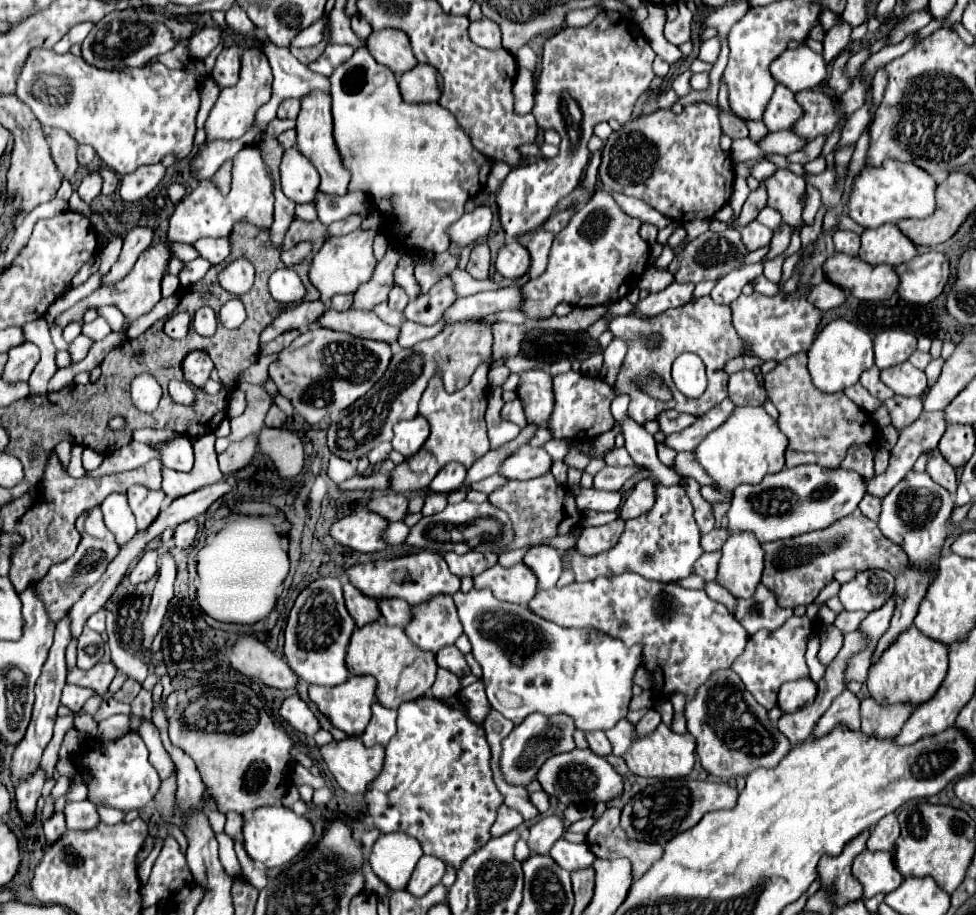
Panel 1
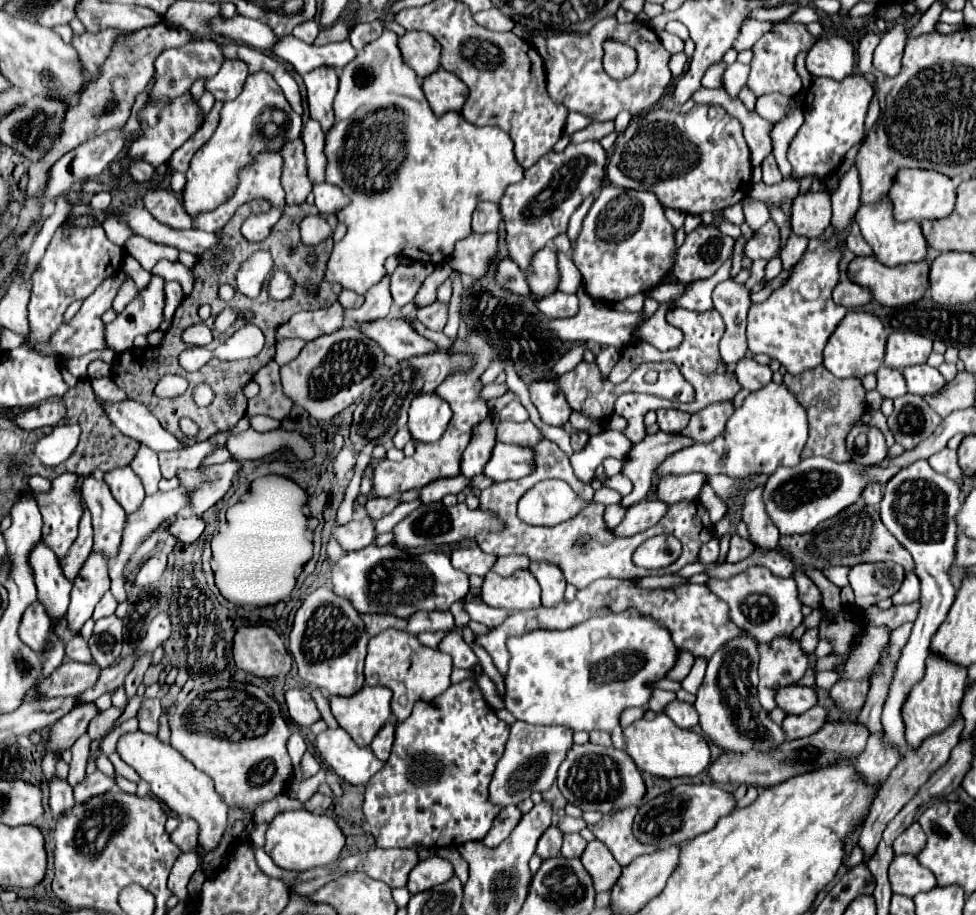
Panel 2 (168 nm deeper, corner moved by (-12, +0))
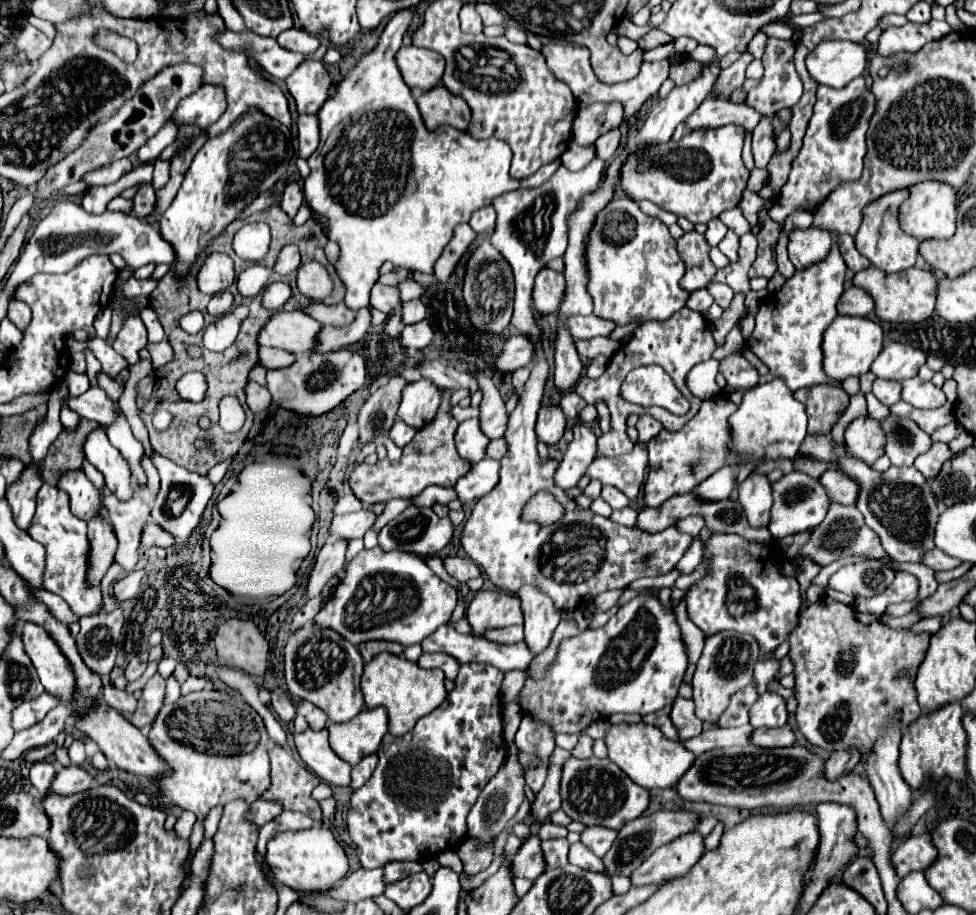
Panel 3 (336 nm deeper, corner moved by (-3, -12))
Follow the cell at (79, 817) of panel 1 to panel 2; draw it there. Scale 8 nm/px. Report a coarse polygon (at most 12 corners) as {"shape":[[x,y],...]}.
{"shape":[[100,771],[74,787],[76,803],[108,793],[114,781]]}

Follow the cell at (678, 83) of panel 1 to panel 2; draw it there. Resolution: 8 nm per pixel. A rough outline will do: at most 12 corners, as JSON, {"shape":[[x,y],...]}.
{"shape":[[724,63],[710,65],[702,87],[722,87]]}

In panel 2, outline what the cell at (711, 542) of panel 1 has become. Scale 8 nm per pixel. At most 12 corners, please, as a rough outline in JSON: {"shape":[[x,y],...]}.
{"shape":[[714,537],[700,549],[698,561],[714,563],[720,539]]}

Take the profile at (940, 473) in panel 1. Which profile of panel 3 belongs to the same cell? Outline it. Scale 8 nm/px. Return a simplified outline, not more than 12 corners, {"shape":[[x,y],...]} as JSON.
{"shape":[[933,443],[915,459],[915,469],[933,479],[953,453],[947,443]]}

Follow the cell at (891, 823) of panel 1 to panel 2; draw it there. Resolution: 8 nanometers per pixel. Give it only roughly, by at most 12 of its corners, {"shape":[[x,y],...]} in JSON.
{"shape":[[916,821],[894,841],[896,855],[916,855],[924,831]]}

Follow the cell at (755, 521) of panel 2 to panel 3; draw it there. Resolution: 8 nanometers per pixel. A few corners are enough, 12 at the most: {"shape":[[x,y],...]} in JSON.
{"shape":[[749,475],[739,503],[753,527],[767,527],[771,481]]}

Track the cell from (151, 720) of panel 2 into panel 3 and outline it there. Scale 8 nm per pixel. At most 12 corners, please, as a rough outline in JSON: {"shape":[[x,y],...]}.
{"shape":[[101,675],[103,699],[117,711],[135,711],[137,699]]}

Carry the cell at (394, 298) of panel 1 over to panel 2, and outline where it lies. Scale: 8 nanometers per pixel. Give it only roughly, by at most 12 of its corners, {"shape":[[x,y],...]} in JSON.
{"shape":[[432,263],[398,265],[390,275],[394,303],[414,301]]}

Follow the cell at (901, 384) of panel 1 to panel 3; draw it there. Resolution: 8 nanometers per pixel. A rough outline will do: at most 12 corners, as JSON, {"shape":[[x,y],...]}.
{"shape":[[903,381],[903,401],[917,409],[935,409],[947,401],[931,381]]}

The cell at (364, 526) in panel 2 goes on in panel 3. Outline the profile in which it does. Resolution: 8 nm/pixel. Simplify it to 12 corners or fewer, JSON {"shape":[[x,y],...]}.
{"shape":[[347,541],[327,543],[309,573],[307,599],[343,569]]}

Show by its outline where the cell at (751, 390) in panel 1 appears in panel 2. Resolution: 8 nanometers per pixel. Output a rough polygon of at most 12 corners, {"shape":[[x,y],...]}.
{"shape":[[744,357],[736,379],[750,393],[772,381],[768,365]]}

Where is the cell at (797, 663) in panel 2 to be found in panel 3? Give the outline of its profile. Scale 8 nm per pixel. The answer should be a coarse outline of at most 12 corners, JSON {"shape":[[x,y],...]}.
{"shape":[[753,687],[731,697],[719,727],[747,725],[749,709],[759,697]]}

